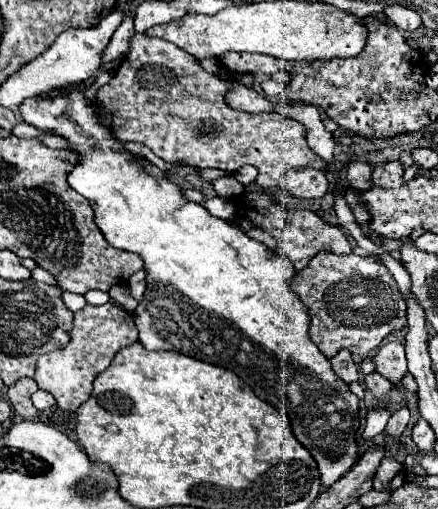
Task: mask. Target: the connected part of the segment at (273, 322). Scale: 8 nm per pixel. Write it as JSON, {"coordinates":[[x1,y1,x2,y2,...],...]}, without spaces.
{"coordinates":[[88,78,68,85,74,86,74,89,63,87,66,98,26,98,20,104,20,112,24,122,42,130,54,130,68,140,69,148,80,156,78,166,68,174,68,184,78,194,88,198,94,208,94,220,112,246,132,250,142,256,148,288,142,302,134,310,138,340,148,350,174,350,202,362,220,364,244,378,258,398,274,404,290,418,294,436,304,444,304,448,308,448,318,464,322,484,334,484,358,458,358,446,354,440,360,424,358,398,350,392,348,384,334,374,328,358,322,356,318,346,308,336,308,310,288,288,294,276,290,260,286,256,274,256,262,242,256,242,228,222,210,216,202,204,188,202,182,190,168,178,156,178,144,172,138,164,132,164,130,158,134,154,126,152,122,142,112,138,110,132,98,122,96,99,88,102,84,97,92,82,94,78]]}

